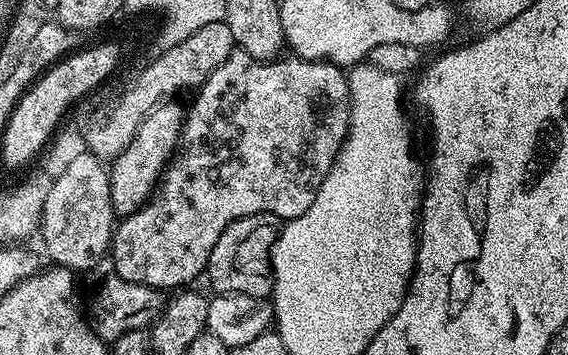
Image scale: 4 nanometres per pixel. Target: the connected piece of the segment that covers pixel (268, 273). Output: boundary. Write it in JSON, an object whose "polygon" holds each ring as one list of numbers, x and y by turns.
{"polygon":[[273,213,246,215,222,235,218,235,218,243,214,243,214,251,210,251,210,259,206,270,206,278,213,285,216,293,240,293,245,299,264,299,272,291,272,248,278,236,278,219]]}

